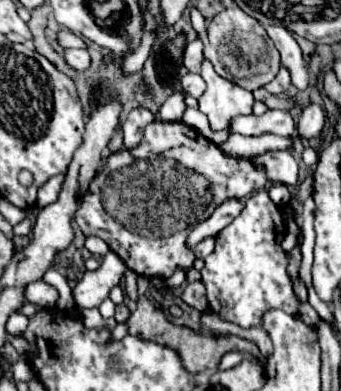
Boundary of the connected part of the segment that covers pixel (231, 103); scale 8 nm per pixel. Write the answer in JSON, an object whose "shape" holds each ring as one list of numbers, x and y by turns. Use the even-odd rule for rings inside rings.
{"shape":[[204,59,200,75,206,81,206,91,198,99,198,109,208,117,212,131,226,129,230,119,236,115,252,113,252,105,254,105,252,93,220,77,208,59]]}

